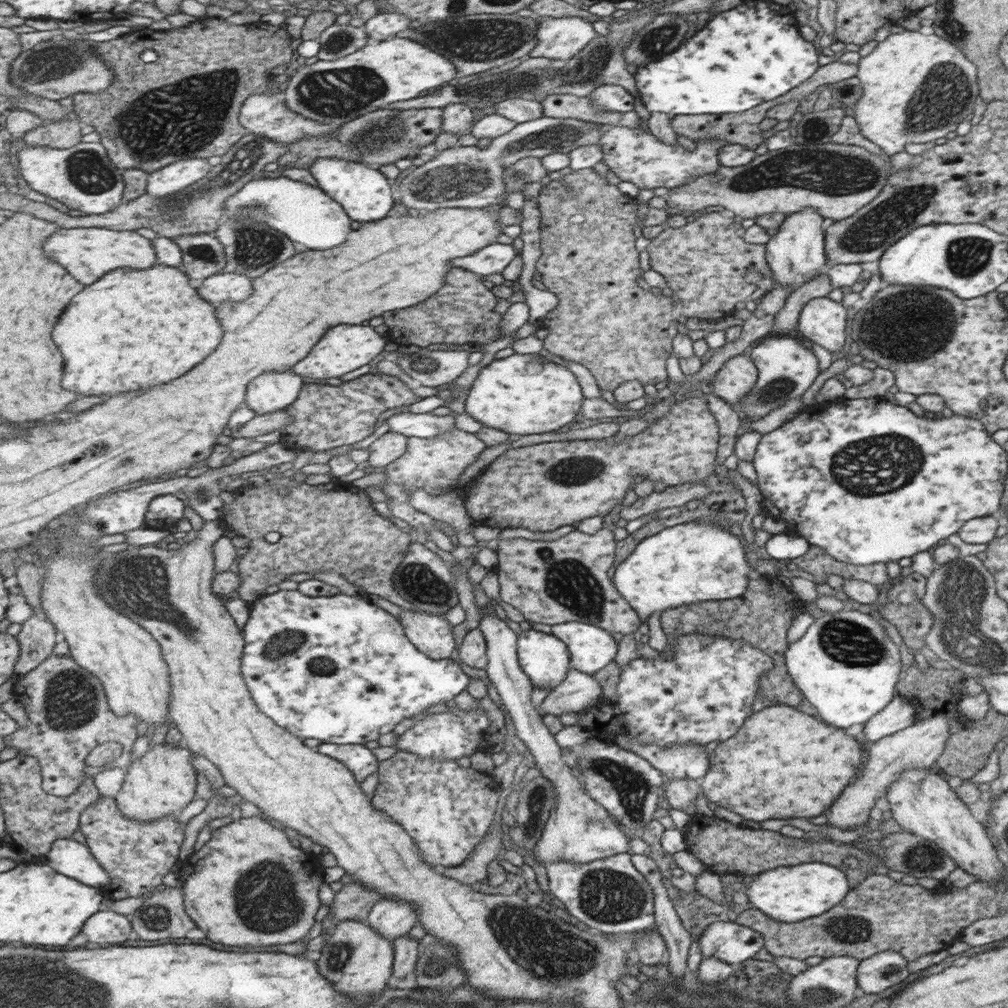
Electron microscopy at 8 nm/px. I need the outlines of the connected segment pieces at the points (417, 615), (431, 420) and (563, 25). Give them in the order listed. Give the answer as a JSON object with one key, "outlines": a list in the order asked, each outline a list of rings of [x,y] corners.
{"outlines":[[[[403,609],[396,620],[401,624],[407,640],[427,658],[449,659],[449,654],[453,652],[453,646],[455,646],[455,642],[451,638],[451,624],[444,619],[439,619],[438,616]]],[[[399,413],[387,418],[387,428],[408,437],[433,438],[453,428],[453,414],[432,416],[430,413]]],[[[579,16],[561,17],[561,18],[539,18],[537,27],[535,27],[535,40],[533,49],[529,51],[530,57],[545,57],[550,59],[569,60],[575,56],[579,49],[595,38],[595,31],[591,28],[591,22],[582,19]]]]}

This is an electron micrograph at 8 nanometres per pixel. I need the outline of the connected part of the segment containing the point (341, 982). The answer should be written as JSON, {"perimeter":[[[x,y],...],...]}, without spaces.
{"perimeter":[[[349,919],[333,925],[318,962],[321,972],[337,982],[337,990],[361,1000],[363,996],[377,994],[385,986],[391,974],[391,956],[395,956],[391,940],[381,937],[365,921]]]}

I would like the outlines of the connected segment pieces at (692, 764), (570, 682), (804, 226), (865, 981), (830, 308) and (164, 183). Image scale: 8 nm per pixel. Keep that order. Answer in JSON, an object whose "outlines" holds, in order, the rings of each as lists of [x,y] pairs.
{"outlines":[[[[616,736],[612,743],[649,762],[665,780],[671,778],[699,780],[709,765],[705,746],[699,744],[679,744],[679,746],[661,749],[657,744],[639,746],[637,742],[625,736]]],[[[569,667],[564,679],[548,692],[537,706],[537,714],[559,716],[565,712],[583,711],[593,699],[602,696],[600,683],[585,672]]],[[[805,208],[797,213],[785,215],[780,226],[777,226],[777,232],[770,237],[764,244],[768,247],[767,259],[771,278],[768,285],[787,286],[791,291],[799,288],[811,278],[817,277],[817,270],[825,264],[825,254],[823,254],[823,236],[819,232],[821,224],[821,214],[815,212],[815,208]]],[[[885,950],[861,959],[855,972],[856,986],[865,994],[879,994],[907,976],[905,957]]],[[[827,297],[811,298],[802,306],[797,330],[811,343],[829,353],[839,352],[845,344],[846,308]]],[[[187,158],[150,173],[148,193],[154,197],[171,196],[193,182],[207,177],[213,167],[207,158]]]]}

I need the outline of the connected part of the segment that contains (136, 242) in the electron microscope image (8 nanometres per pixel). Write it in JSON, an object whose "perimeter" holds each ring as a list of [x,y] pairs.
{"perimeter":[[[100,227],[71,228],[59,230],[45,242],[45,254],[65,266],[79,282],[93,284],[103,278],[107,272],[115,268],[131,267],[133,269],[149,269],[157,264],[157,250],[152,240],[131,230],[109,230]]]}

